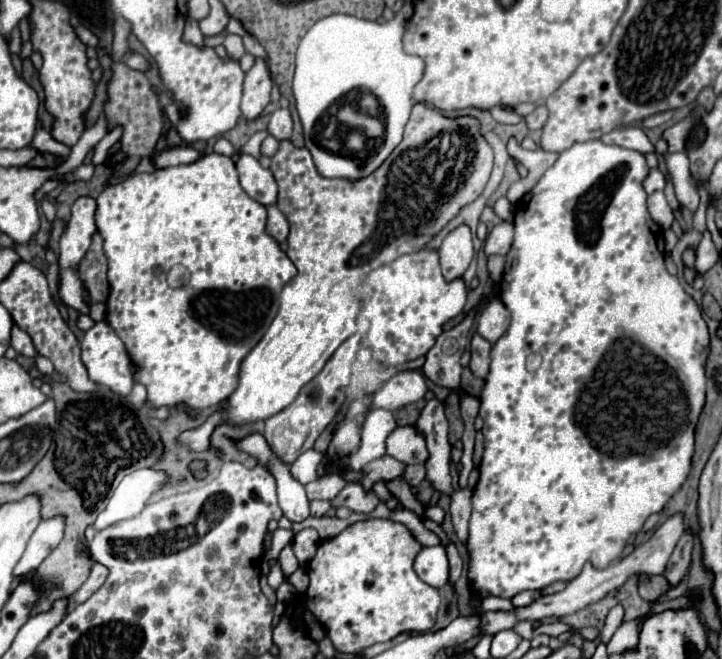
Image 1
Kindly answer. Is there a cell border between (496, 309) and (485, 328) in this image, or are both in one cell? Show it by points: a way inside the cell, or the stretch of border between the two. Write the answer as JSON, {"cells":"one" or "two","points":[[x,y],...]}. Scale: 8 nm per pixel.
{"cells":"one","points":[[488,317]]}

